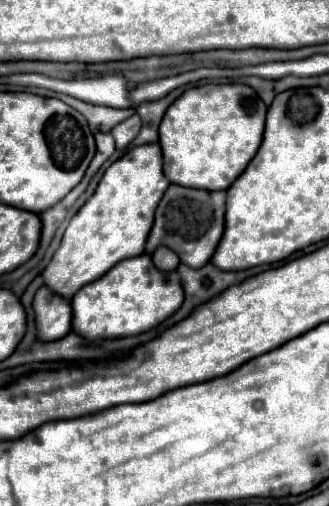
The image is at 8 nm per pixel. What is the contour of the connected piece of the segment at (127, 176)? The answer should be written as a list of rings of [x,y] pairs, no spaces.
[[[159,143],[133,147],[121,159],[117,159],[105,171],[95,193],[69,221],[59,249],[43,271],[45,285],[61,297],[73,297],[83,285],[105,275],[115,263],[141,255],[153,227],[157,203],[167,187],[169,179],[163,173],[163,155]]]

